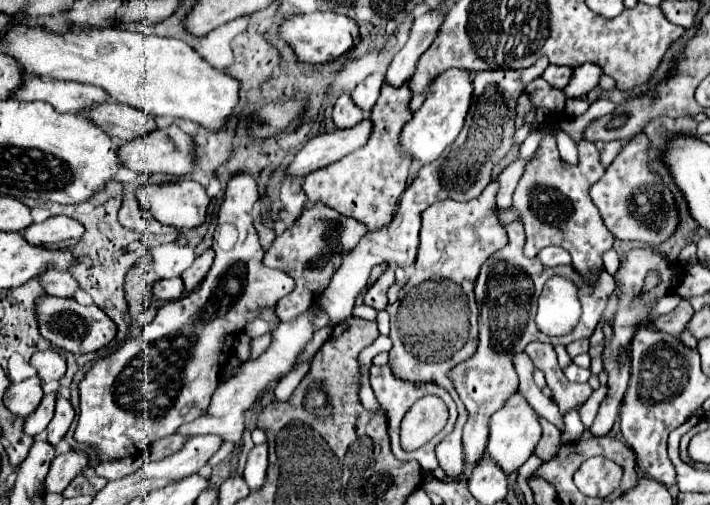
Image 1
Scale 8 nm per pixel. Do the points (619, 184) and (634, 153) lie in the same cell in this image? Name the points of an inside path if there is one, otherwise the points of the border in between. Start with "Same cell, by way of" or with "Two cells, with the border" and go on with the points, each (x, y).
Same cell, by way of (631, 171)

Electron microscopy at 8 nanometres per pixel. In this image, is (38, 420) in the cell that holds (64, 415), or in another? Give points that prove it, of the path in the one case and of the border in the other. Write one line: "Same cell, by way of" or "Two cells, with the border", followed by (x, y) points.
Two cells, with the border (43, 436), (45, 434), (45, 431), (47, 430), (50, 420), (52, 420), (52, 418), (54, 417), (56, 392)

